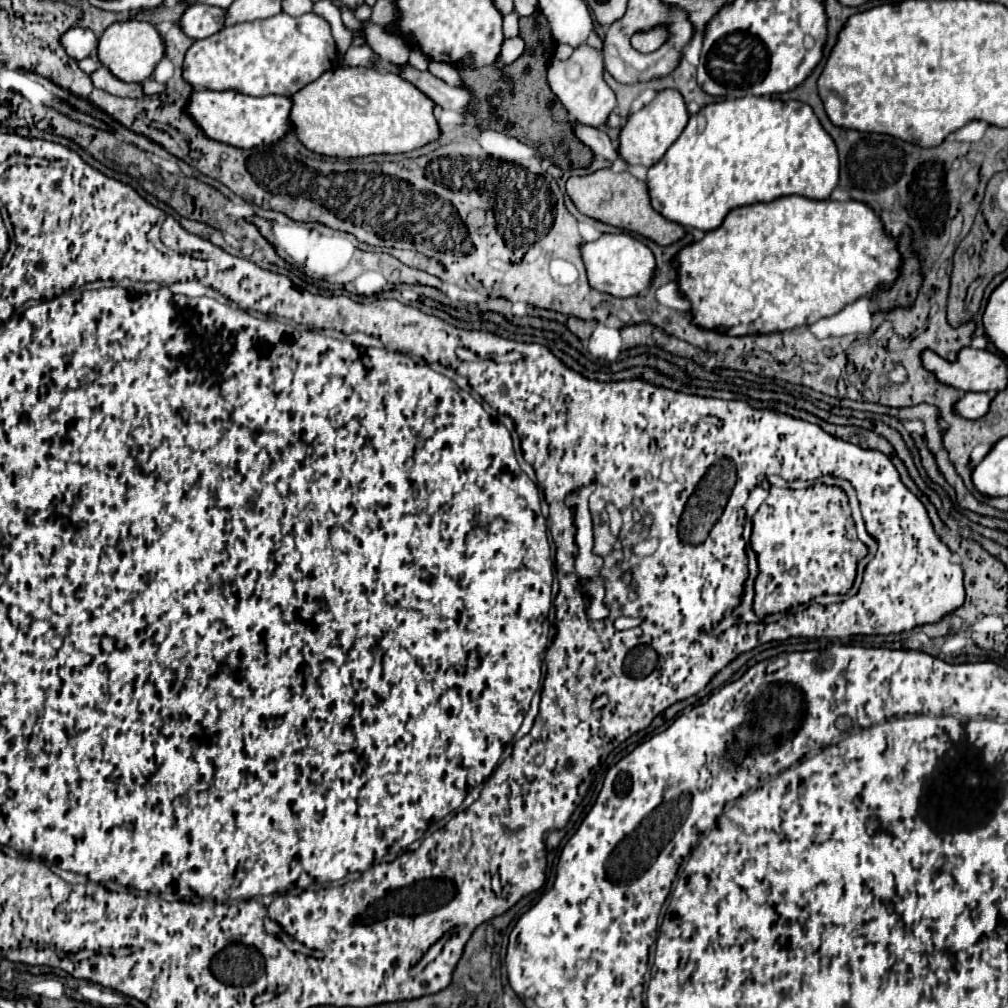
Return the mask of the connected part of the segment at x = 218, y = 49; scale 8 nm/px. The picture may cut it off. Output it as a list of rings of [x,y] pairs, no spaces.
[[[279,13],[263,21],[245,21],[195,41],[183,63],[183,79],[195,89],[239,91],[245,95],[293,95],[325,71],[337,67],[331,25],[317,13],[291,17]]]

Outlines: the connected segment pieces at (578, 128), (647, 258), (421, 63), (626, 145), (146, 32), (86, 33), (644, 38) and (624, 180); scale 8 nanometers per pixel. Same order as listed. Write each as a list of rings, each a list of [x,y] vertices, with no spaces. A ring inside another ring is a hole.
[[[573,123],[573,131],[585,145],[589,145],[593,149],[595,155],[601,155],[603,159],[607,159],[611,163],[617,159],[617,149],[611,145],[611,139],[601,129]]]
[[[627,233],[601,235],[597,241],[583,245],[583,261],[591,287],[609,293],[613,297],[637,297],[651,287],[655,277],[655,255],[653,251]]]
[[[417,47],[411,49],[408,63],[420,71],[428,69],[429,58]]]
[[[665,89],[659,91],[657,97],[645,105],[641,111],[633,113],[627,123],[621,129],[619,135],[619,155],[629,163],[629,165],[643,165],[643,167],[651,167],[655,165],[665,151],[679,139],[681,131],[685,129],[689,121],[689,113],[683,101],[683,95],[675,89]]]
[[[129,19],[123,23],[113,23],[111,27],[105,29],[105,33],[99,37],[97,55],[99,55],[101,63],[115,77],[119,77],[123,81],[141,83],[143,79],[147,79],[153,73],[157,63],[165,57],[165,41],[151,23]]]
[[[73,27],[73,29],[69,29],[69,31],[61,37],[61,43],[63,43],[65,51],[67,51],[73,59],[81,61],[81,59],[89,57],[91,51],[97,47],[97,37],[95,37],[95,33],[89,31],[89,29]]]
[[[655,27],[655,29],[647,31],[647,33],[637,33],[637,35],[633,35],[631,43],[633,43],[633,47],[635,47],[637,51],[641,51],[641,53],[651,53],[651,51],[659,49],[659,47],[665,43],[667,35],[669,35],[669,33],[667,33],[665,27]]]
[[[599,169],[593,175],[587,175],[587,177],[571,177],[571,179],[567,179],[567,193],[573,199],[575,207],[583,215],[593,217],[601,223],[643,235],[643,237],[655,241],[657,245],[671,245],[671,243],[685,237],[683,225],[665,219],[663,215],[659,215],[651,207],[647,183],[635,179],[629,171],[613,173],[611,169]]]

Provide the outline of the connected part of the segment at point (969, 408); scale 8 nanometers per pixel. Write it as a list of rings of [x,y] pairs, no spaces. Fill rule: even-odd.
[[[965,393],[955,405],[955,413],[959,413],[965,419],[979,419],[987,413],[993,399],[995,393]]]

